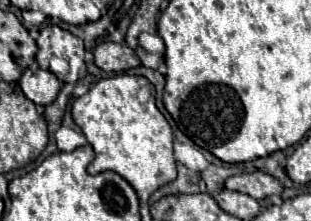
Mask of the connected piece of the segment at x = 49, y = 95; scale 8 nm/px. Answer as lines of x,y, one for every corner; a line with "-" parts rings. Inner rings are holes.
36,63
22,73
18,83
24,95
36,105
50,105
60,91
60,81
56,79
56,75
40,69

